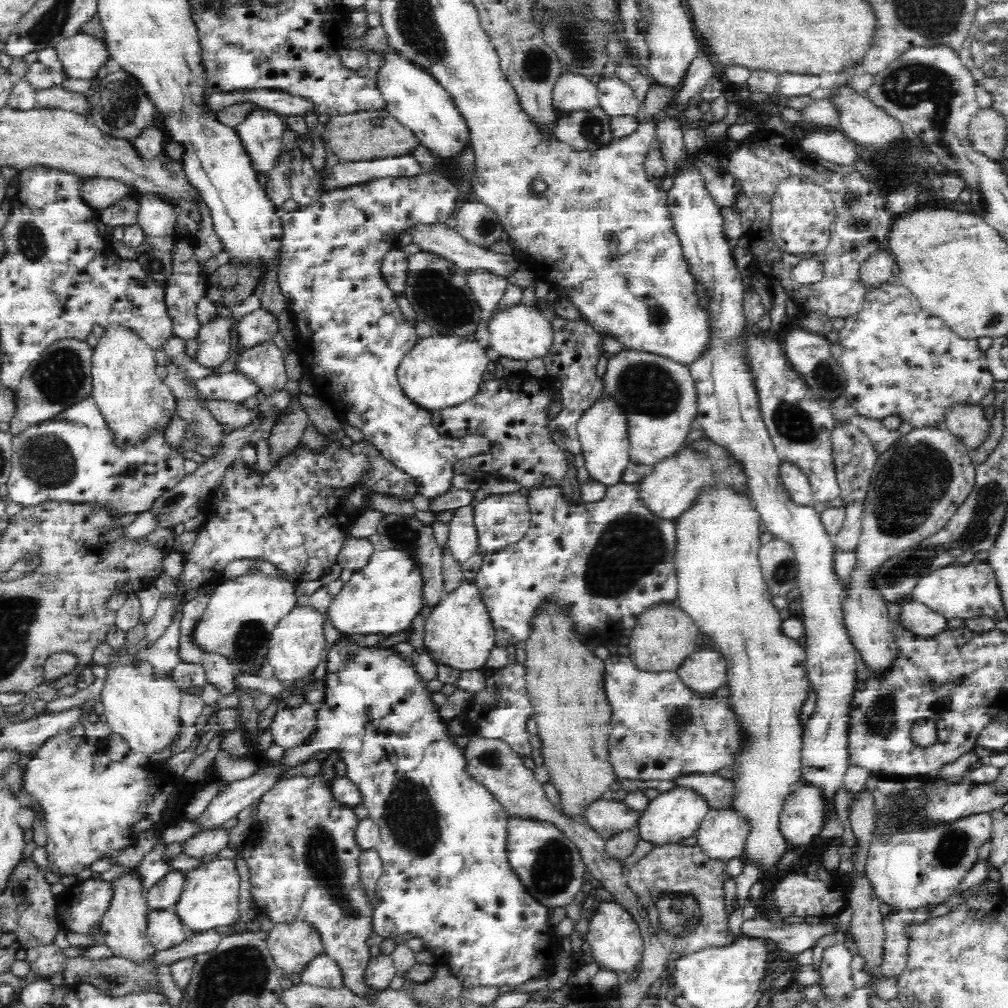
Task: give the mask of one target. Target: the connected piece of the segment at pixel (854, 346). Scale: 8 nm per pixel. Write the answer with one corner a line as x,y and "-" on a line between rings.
886,281
865,289
860,312
846,318
838,336
842,350
838,361
847,377
844,396
856,407
858,415
880,420
896,415
900,422
912,428
943,428
950,408
974,406
993,391
995,381
988,372
985,352
978,347
977,339
961,337
942,317
928,313
918,296
900,281
892,284

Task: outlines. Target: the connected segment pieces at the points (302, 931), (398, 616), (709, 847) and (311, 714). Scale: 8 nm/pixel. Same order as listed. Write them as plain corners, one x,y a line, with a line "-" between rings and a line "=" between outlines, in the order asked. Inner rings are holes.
306,919
276,921
267,932
267,945
276,966
294,973
324,950
320,931
=
376,550
376,554
372,556
370,564
362,568
362,571
356,571
349,582
344,584
342,591
338,596
333,597
326,616
328,622
332,624
332,628
336,628
340,636
352,637
354,634
358,636
378,636
380,639
388,639
409,628
412,621
420,612
420,577
418,571
415,570
415,563
406,558
397,550
=
711,808
690,840
709,860
738,859
744,850
745,822
732,809
=
304,701
295,707
278,709
269,725
271,744
282,746
285,751
310,746
319,729
319,710
314,704

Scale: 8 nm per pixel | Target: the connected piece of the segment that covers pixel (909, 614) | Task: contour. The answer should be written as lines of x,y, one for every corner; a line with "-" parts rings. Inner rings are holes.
911,599
901,606
899,620
902,620
904,626
912,629
912,632
921,638
936,636
949,626
946,617
918,600

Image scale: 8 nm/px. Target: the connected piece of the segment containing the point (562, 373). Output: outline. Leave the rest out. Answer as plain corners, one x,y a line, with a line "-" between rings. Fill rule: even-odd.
549,316
552,340
550,346
542,356
548,378
554,379
560,386
559,398
562,401
562,410
556,418
549,420
548,429
552,431
552,437
556,439
562,450
580,453
581,442
579,441
578,421
588,408
594,406
601,398
603,391
602,380
596,366
600,356
601,336
581,317
570,319
566,316

